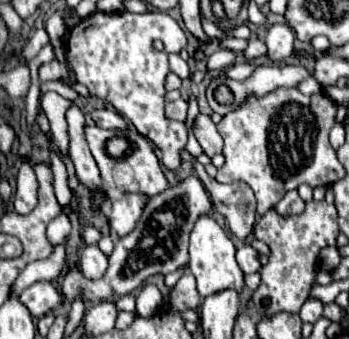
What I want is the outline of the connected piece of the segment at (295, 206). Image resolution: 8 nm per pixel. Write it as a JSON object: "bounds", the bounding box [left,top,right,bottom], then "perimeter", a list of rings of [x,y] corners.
{"bounds":[274,191,304,217],"perimeter":[[[288,191],[288,193],[278,201],[278,205],[274,207],[274,211],[276,211],[278,215],[282,215],[282,217],[298,215],[298,213],[302,213],[302,209],[304,209],[304,201],[300,199],[298,191]]]}

